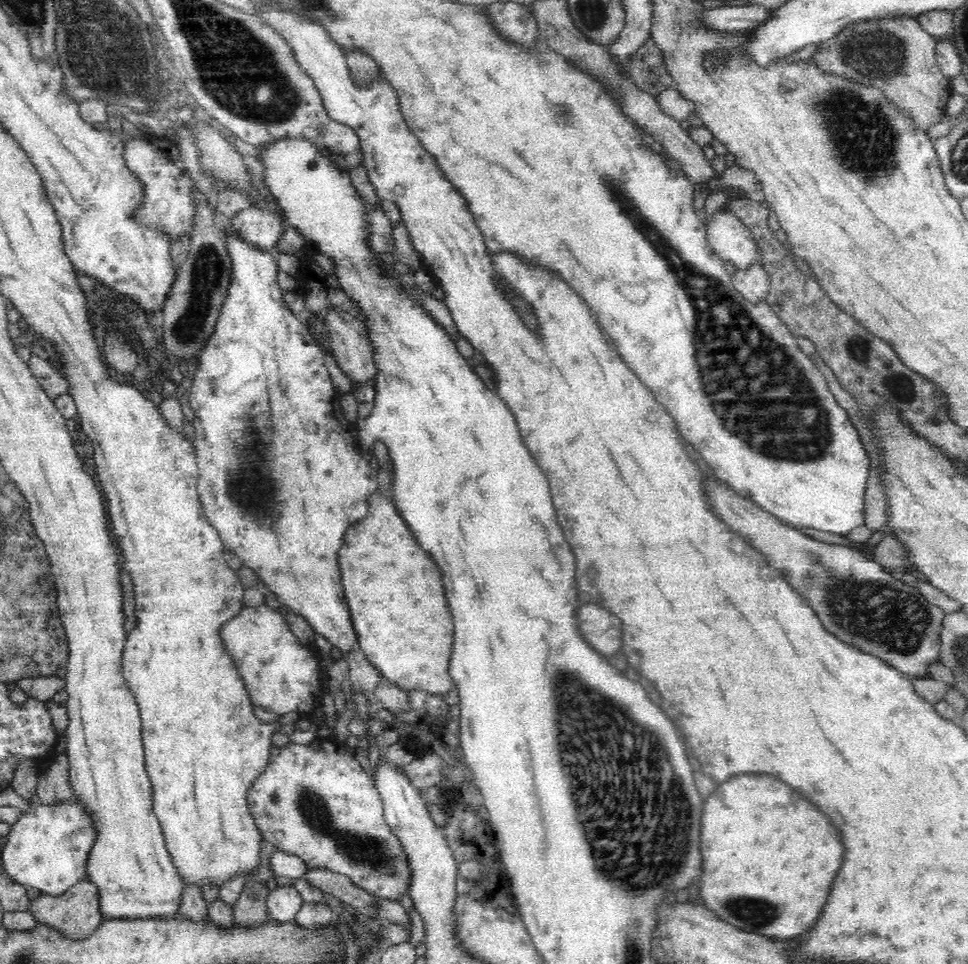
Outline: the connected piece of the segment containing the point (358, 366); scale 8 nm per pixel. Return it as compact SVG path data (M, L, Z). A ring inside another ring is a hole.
M334 309L322 317L329 330L333 356L343 373L353 382L374 381L379 370L375 363L375 346L369 337L367 325L348 312Z

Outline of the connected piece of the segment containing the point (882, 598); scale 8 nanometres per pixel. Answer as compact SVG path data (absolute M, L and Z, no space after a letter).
M706 473L707 501L713 506L714 512L734 530L744 537L753 548L758 548L766 560L782 571L788 582L796 589L796 592L806 597L808 604L816 610L822 624L828 628L828 632L836 634L840 640L868 652L874 656L880 656L892 667L905 675L914 674L917 678L924 677L926 668L930 662L938 662L938 654L941 648L941 630L945 612L942 608L932 604L921 592L919 587L913 587L896 581L886 569L864 557L860 551L846 546L822 542L792 525L784 524L776 516L764 509L757 507L748 499L744 499L730 489L725 483L717 483L712 475Z

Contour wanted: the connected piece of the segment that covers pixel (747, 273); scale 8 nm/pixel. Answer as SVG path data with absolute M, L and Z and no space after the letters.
M754 263L748 270L736 270L733 285L744 299L756 305L767 300L771 282L763 265Z

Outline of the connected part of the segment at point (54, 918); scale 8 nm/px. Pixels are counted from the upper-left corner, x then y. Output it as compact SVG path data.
M86 878L71 886L62 896L47 896L42 893L31 902L29 912L35 917L38 925L54 928L69 940L88 940L103 923L99 899L96 885Z

